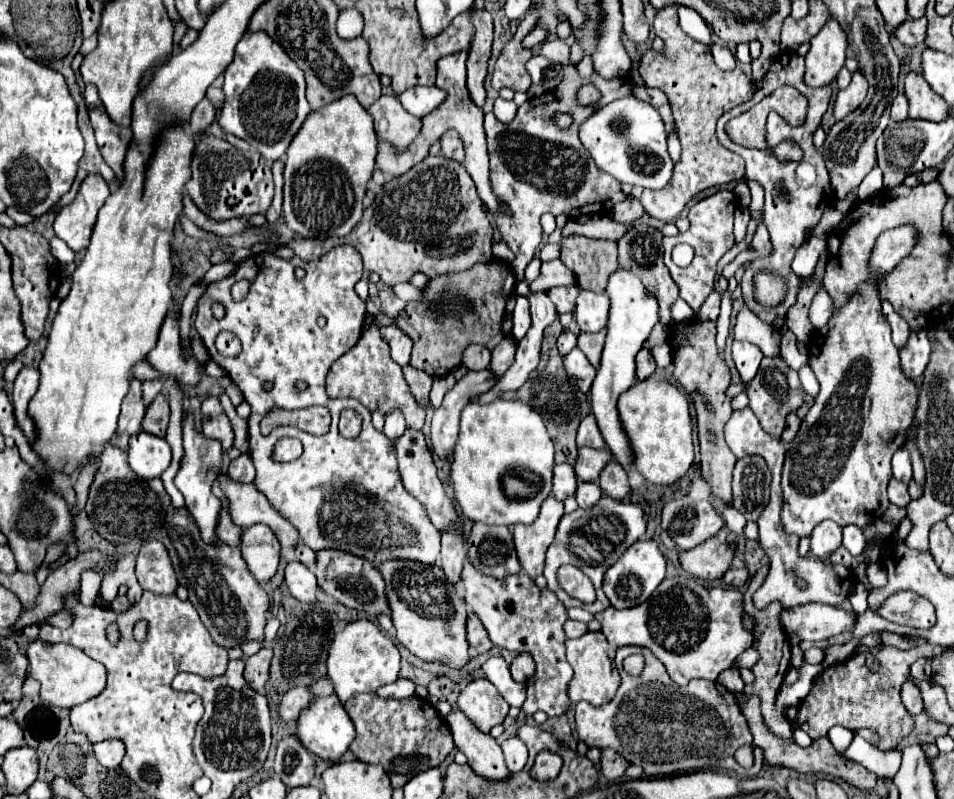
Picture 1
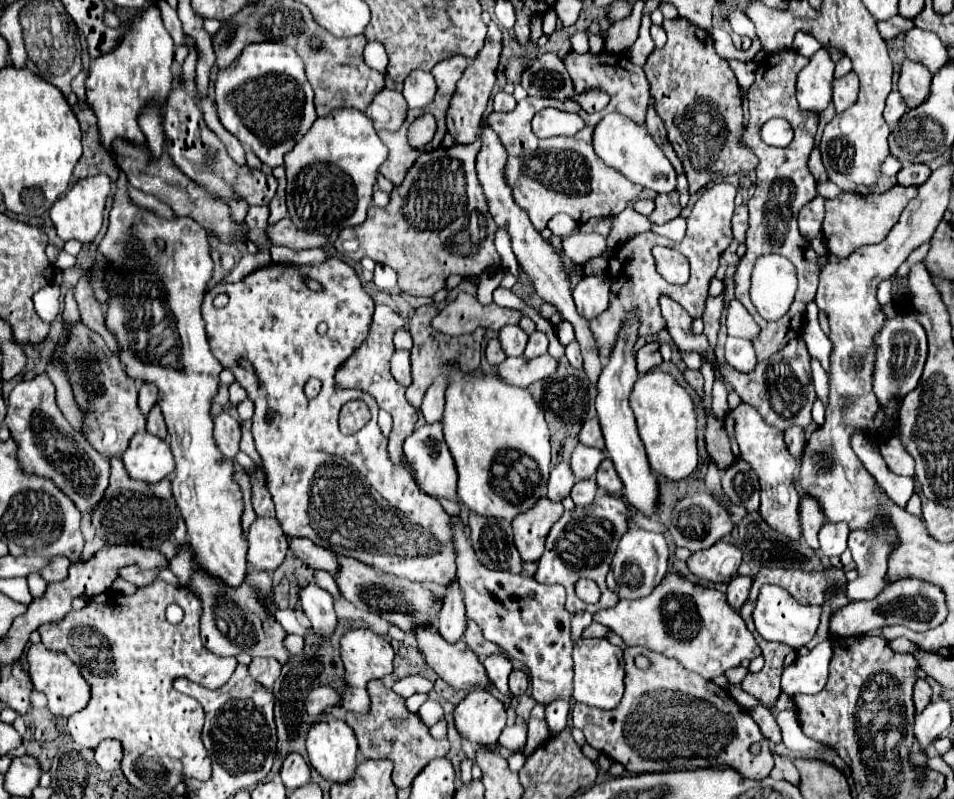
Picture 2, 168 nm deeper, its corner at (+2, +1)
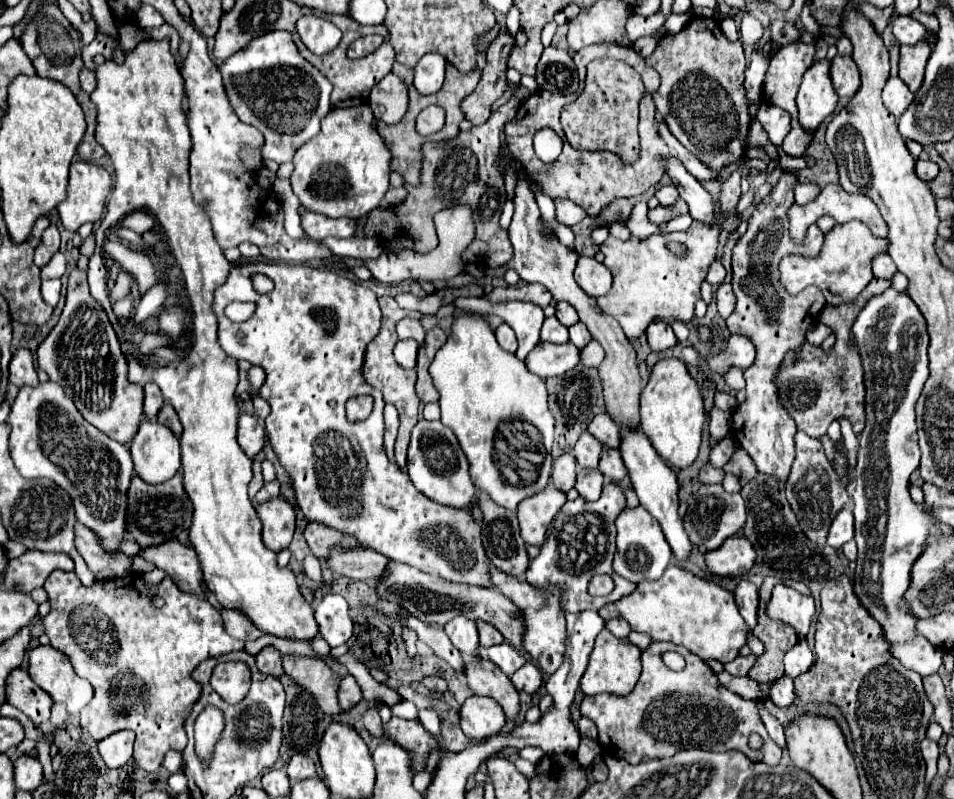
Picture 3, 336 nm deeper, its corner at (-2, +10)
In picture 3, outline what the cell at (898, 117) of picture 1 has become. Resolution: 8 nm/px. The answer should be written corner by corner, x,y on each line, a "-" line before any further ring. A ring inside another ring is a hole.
888,78
884,92
884,106
898,118
914,100
914,94
908,90
908,86
900,78

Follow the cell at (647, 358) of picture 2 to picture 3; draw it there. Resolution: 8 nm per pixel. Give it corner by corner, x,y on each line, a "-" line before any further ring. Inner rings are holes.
652,322
646,330
646,336
648,336
648,346
652,352
668,350
668,348
676,346
676,342
678,342
672,328
666,322

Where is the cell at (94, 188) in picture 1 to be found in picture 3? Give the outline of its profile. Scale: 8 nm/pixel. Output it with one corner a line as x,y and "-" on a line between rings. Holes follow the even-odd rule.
74,162
70,166
66,198
58,204
62,226
70,232
76,232
86,222
96,224
102,218
110,190
112,178
102,166

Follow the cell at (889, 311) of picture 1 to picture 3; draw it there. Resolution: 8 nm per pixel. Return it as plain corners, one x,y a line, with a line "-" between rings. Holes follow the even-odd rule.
880,254
874,258
872,262
872,270
874,270
874,276
876,278
882,278
882,280
892,280
892,276
896,274
896,264
892,262
892,258
888,254

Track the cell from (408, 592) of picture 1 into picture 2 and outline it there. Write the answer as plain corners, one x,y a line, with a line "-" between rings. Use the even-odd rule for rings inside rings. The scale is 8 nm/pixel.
426,625
426,627
418,627
416,629
416,641
418,641
418,647
426,659
426,663
448,683
452,685
454,689
464,689
464,691
472,691
472,689
486,689
490,691
492,683
484,671
484,665
478,661
478,657
474,655
474,651
470,651
470,647
460,641
456,645
444,641
440,637
440,633
436,631
434,625

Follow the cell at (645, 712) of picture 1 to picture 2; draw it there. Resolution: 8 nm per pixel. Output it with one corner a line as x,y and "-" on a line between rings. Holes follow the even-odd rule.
626,647
624,649
626,659
626,693
616,709
594,709
582,703
576,703
572,709
572,723
578,727
584,735
588,745
592,745
596,751
608,755
612,761
618,761
624,765
628,773
658,773
658,771
674,771
674,769
698,769
698,767
732,767
738,773
742,773
746,779
764,779
770,775
774,767
774,759
768,747
768,741
760,733
760,727
752,721
750,713
728,695
726,689
718,687
712,681
702,679
700,675
688,671
686,667
680,667
676,659
656,655
654,651
648,651
646,647
-
636,655
646,655
652,661
652,667
642,671
634,665
-
760,743
762,753
752,755
750,745

